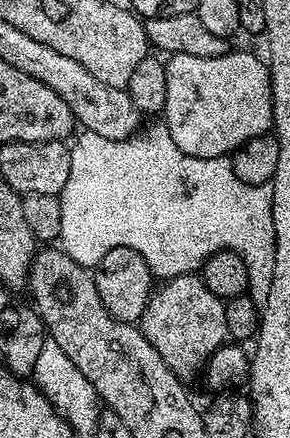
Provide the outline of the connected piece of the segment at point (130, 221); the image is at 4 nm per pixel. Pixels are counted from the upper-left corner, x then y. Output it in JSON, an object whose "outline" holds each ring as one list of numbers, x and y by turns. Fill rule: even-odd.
{"outline":[[157,121,143,133,127,140,106,139,86,130,70,146,71,170,61,192,62,226,59,243,69,258,81,266,93,269,103,255,115,249,135,251,147,263,156,278,168,279,194,272,206,258,219,250,238,254,249,271,247,296,253,303,263,301,271,291,274,278,273,192,270,186,243,183,225,157,199,159,187,156,175,146,166,126]]}

